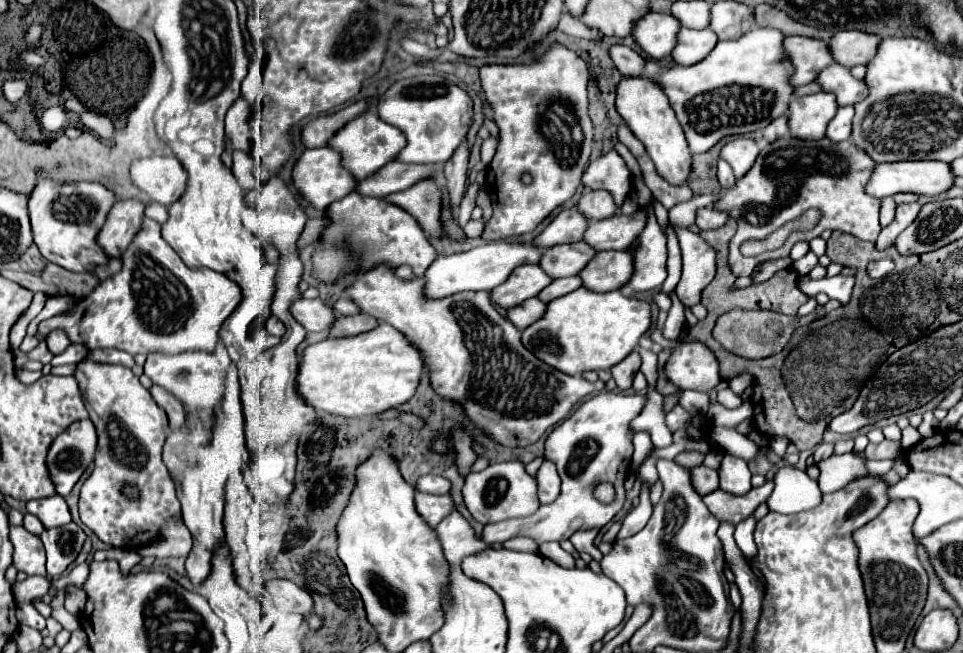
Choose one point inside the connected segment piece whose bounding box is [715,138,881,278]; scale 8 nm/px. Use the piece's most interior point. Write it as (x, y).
(789, 176)

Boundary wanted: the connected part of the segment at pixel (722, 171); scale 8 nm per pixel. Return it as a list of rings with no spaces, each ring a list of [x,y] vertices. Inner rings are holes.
[[[719,160],[717,178],[719,178],[719,184],[721,184],[723,188],[731,188],[731,184],[735,184],[735,176],[733,176],[733,172],[731,172],[731,166],[729,166],[725,160]]]

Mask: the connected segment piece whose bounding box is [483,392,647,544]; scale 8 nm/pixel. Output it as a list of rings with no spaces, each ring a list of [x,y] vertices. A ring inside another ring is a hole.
[[[601,392],[587,402],[583,402],[567,420],[563,420],[545,440],[545,458],[555,462],[561,476],[561,494],[555,502],[543,504],[535,514],[525,518],[513,518],[503,522],[493,522],[483,528],[483,540],[505,542],[513,536],[529,536],[537,544],[559,542],[571,538],[577,530],[603,528],[625,502],[623,480],[631,472],[633,456],[633,430],[631,420],[647,404],[645,394],[615,394]],[[599,482],[611,482],[615,486],[615,500],[611,504],[601,504],[591,496],[591,490]]]

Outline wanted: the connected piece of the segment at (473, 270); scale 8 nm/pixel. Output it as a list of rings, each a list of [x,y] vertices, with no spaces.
[[[489,242],[477,246],[469,252],[451,254],[451,256],[437,256],[433,264],[427,268],[425,276],[425,296],[431,300],[441,300],[453,296],[455,292],[477,292],[477,290],[491,290],[507,280],[507,276],[523,264],[537,264],[541,258],[541,248],[533,244],[519,244],[519,242]]]

